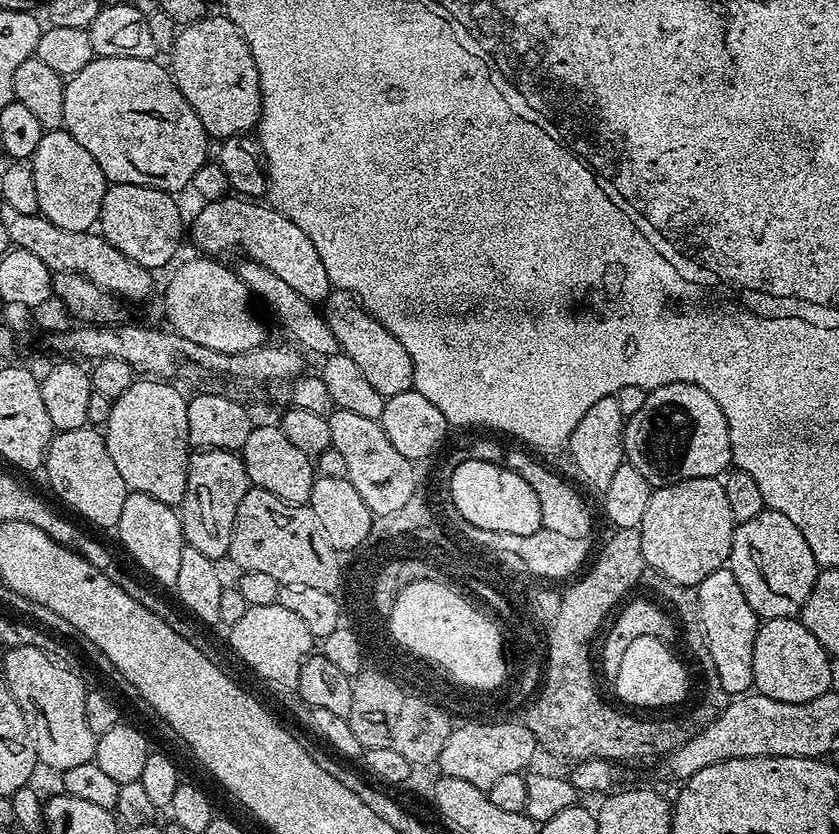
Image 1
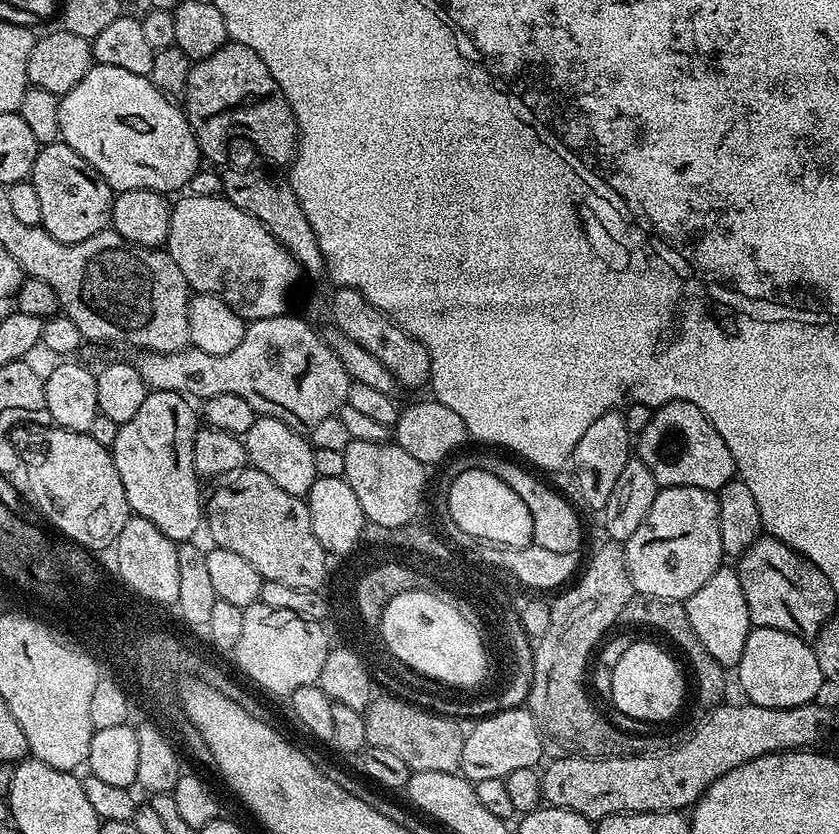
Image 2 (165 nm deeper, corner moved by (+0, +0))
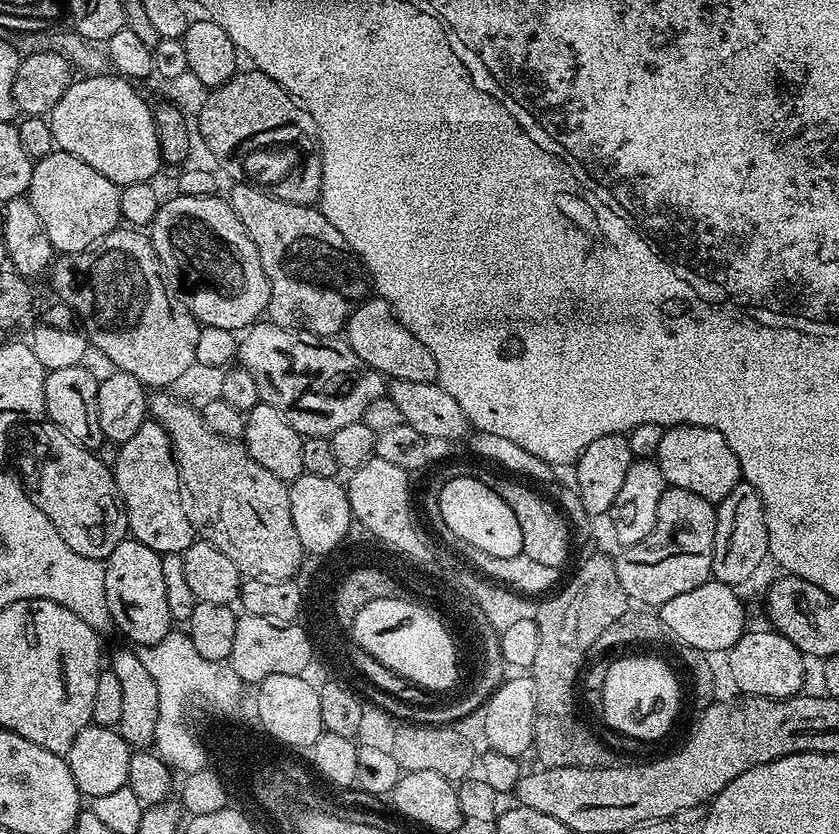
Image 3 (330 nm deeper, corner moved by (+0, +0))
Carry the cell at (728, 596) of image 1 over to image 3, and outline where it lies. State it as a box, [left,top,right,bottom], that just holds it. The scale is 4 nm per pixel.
[658,578,746,654]

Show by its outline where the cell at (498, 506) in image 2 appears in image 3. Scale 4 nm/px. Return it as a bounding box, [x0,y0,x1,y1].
[438,477,522,558]

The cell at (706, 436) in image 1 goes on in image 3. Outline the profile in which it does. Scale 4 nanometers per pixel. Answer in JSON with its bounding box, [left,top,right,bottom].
[655,424,741,502]

